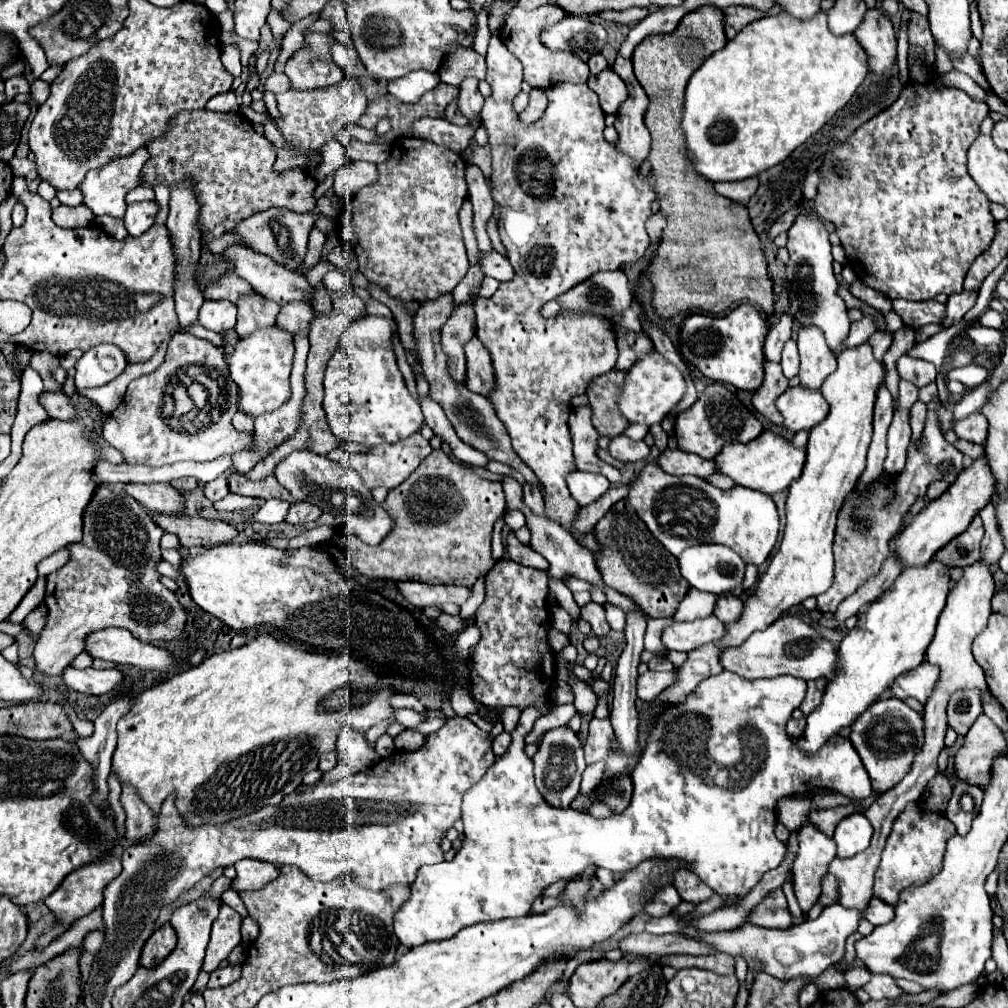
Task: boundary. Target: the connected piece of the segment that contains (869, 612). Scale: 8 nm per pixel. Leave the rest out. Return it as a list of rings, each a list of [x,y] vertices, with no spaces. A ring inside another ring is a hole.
[[[930,560],[924,566],[910,566],[902,570],[902,574],[894,580],[890,590],[886,590],[880,596],[880,600],[868,604],[864,610],[858,612],[856,626],[844,636],[838,650],[840,654],[838,676],[832,682],[828,682],[822,704],[810,716],[806,716],[806,728],[802,736],[794,740],[794,744],[800,750],[816,752],[818,748],[822,748],[822,744],[826,744],[830,736],[838,734],[844,726],[852,726],[858,714],[864,712],[872,702],[876,702],[878,694],[884,692],[902,672],[908,672],[910,668],[916,668],[918,664],[922,664],[924,652],[934,638],[938,616],[946,604],[948,584],[950,584],[950,568],[946,568],[944,564],[938,564],[938,560]]]

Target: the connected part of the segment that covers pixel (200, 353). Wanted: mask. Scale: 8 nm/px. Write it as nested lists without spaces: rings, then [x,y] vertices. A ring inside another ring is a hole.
[[[176,332],[162,366],[130,382],[124,400],[104,424],[104,440],[122,452],[128,464],[146,466],[180,460],[204,462],[250,448],[254,436],[238,434],[232,426],[232,416],[238,412],[238,388],[228,374],[222,348],[186,332]],[[182,386],[186,386],[188,396],[182,396]]]

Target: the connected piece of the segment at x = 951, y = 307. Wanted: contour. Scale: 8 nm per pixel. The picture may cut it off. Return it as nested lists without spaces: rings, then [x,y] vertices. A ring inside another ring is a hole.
[[[962,290],[958,294],[952,294],[946,302],[948,312],[946,312],[946,320],[942,324],[952,326],[952,324],[960,322],[964,318],[964,314],[974,306],[976,296],[978,296],[978,292],[966,292],[966,290]]]

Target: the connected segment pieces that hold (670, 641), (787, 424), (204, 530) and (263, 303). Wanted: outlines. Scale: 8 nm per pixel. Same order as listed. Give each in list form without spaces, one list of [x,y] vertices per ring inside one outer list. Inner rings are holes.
[[[708,616],[694,622],[674,622],[662,632],[662,644],[670,650],[690,652],[702,644],[720,640],[724,636],[724,624],[716,616]]]
[[[802,386],[788,388],[784,394],[780,394],[776,398],[776,408],[784,418],[782,428],[786,428],[792,434],[800,430],[810,432],[816,424],[820,424],[826,418],[830,410],[828,402],[820,392]]]
[[[150,512],[152,520],[164,528],[164,532],[172,532],[178,536],[184,548],[192,546],[216,546],[216,544],[230,544],[232,538],[238,534],[230,524],[220,520],[204,520],[192,518],[186,514],[160,514]]]
[[[252,290],[248,296],[240,296],[236,306],[238,306],[236,332],[240,338],[248,336],[248,332],[274,324],[278,308],[280,308],[274,300],[262,296],[256,290]]]

